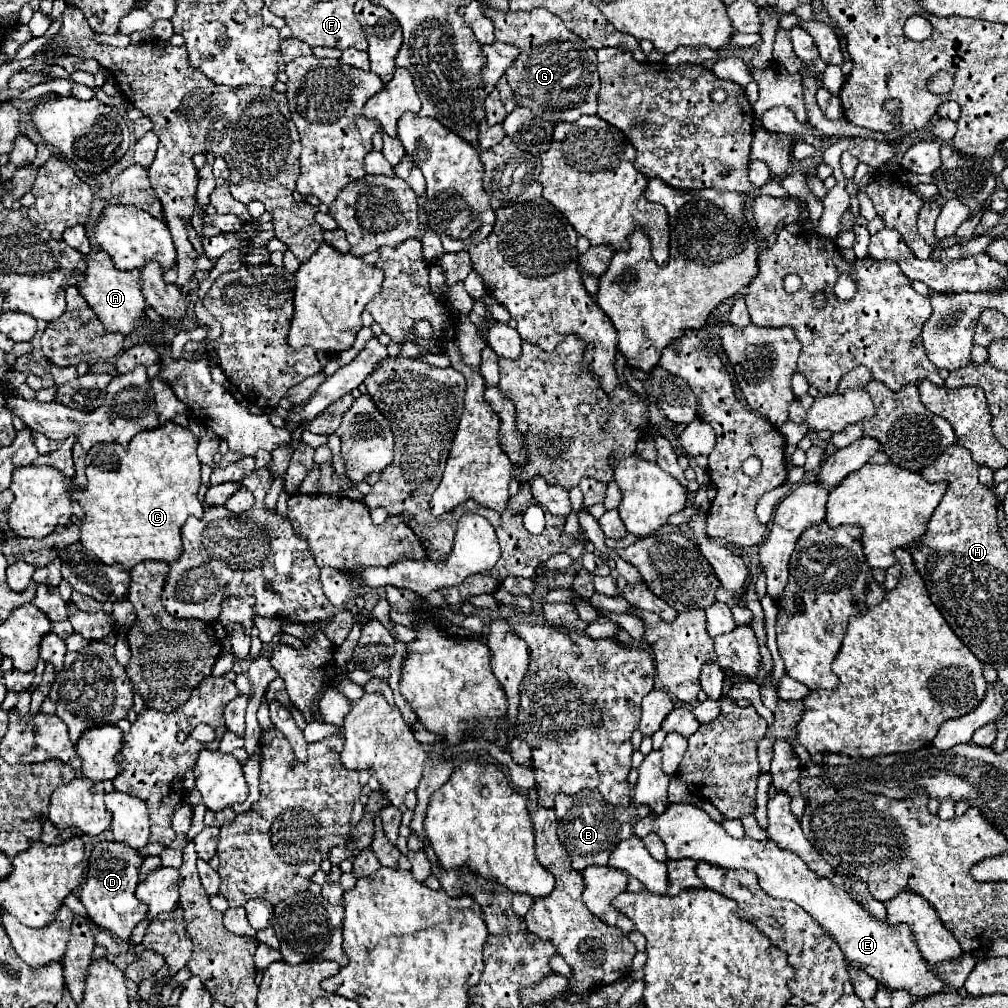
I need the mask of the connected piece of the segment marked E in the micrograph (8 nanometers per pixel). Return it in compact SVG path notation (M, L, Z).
M670 804L666 808L666 812L662 816L646 816L644 820L640 820L638 824L634 824L634 834L638 838L644 838L646 834L658 834L666 846L666 854L670 860L682 860L682 858L692 858L696 862L708 862L708 864L714 864L718 868L744 868L744 870L750 870L758 876L758 882L760 882L760 888L764 892L768 892L768 896L772 898L780 898L780 900L792 900L794 904L798 904L800 908L804 908L822 928L828 936L834 938L834 942L840 946L840 950L844 952L844 958L858 970L864 970L870 978L874 978L878 984L882 984L884 988L890 988L890 990L906 990L912 1000L922 1000L926 996L932 996L932 994L940 994L944 990L944 982L938 978L938 974L934 970L930 970L926 966L926 960L914 940L914 934L910 932L910 926L906 924L900 924L896 928L888 926L886 922L880 922L874 920L872 916L868 916L868 912L858 906L858 902L854 902L846 892L838 890L830 880L818 880L814 872L810 872L810 868L798 858L794 856L792 852L786 852L786 850L780 850L774 840L764 840L764 842L758 842L750 836L742 836L742 838L732 838L724 828L722 824L714 822L702 808L698 806L692 806L692 804Z

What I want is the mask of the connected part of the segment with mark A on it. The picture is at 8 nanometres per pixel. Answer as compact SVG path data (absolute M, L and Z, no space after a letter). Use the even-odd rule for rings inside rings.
M92 252L86 256L88 262L88 270L86 270L86 278L84 282L78 284L80 294L88 300L90 308L96 312L98 320L104 324L104 328L108 332L120 332L124 336L132 334L136 324L142 320L146 302L140 290L140 270L132 270L132 272L122 272L116 270L110 256L106 256L106 252Z

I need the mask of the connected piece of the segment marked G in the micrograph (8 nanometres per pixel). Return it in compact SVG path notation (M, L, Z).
M488 8L486 16L494 22L496 40L520 50L520 56L506 70L506 80L518 104L554 124L574 122L584 114L596 114L596 94L600 90L596 52L588 48L582 38L574 36L558 16L542 8L530 12L498 12Z

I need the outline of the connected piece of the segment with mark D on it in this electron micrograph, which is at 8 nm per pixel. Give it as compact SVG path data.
M98 842L90 854L88 878L80 890L80 900L86 906L92 922L114 934L120 942L130 940L132 930L146 918L148 912L146 904L140 904L140 900L134 896L140 880L140 864L142 858L134 848L120 842Z

